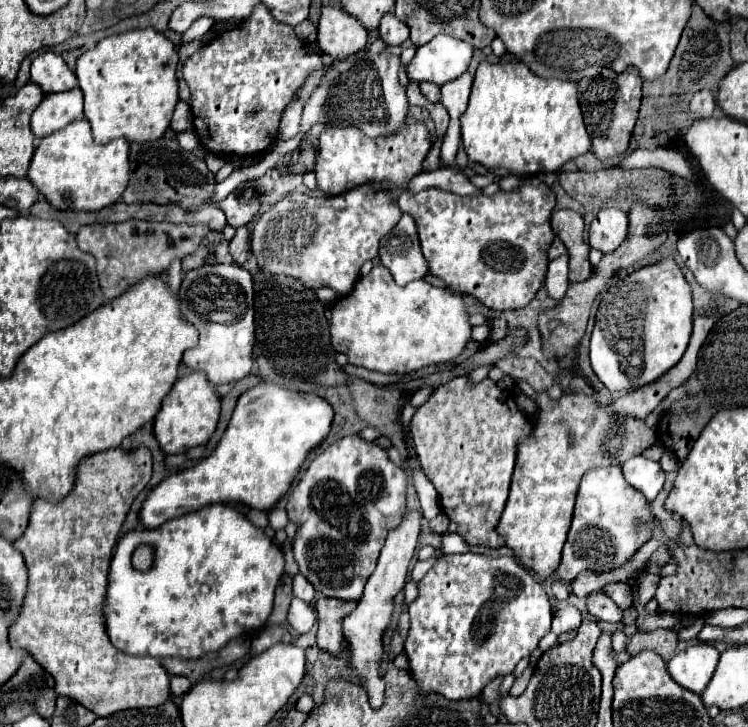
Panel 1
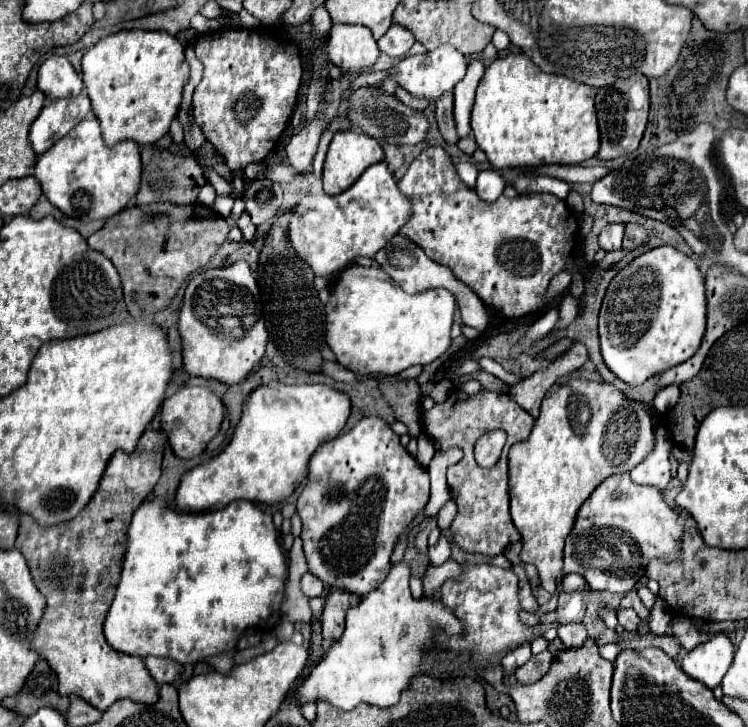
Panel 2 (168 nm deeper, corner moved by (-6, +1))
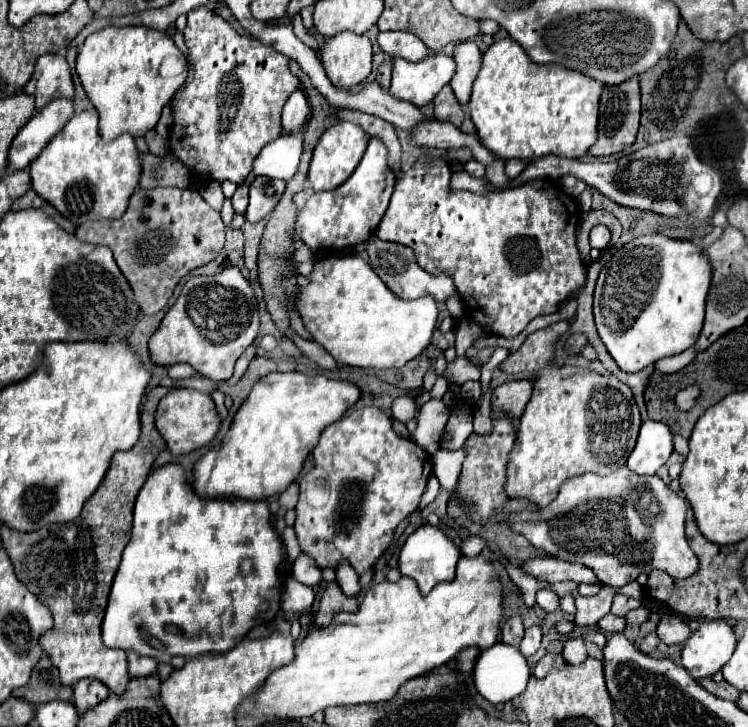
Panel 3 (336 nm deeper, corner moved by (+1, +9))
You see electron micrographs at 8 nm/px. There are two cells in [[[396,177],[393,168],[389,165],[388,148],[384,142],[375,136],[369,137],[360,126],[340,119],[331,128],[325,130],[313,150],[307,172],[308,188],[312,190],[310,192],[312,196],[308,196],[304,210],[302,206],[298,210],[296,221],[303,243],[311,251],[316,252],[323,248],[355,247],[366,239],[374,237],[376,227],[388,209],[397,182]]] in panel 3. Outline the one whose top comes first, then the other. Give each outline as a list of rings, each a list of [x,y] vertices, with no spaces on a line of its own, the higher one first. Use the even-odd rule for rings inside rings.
[[[341,119],[331,128],[325,130],[313,150],[307,172],[308,188],[320,192],[334,190],[334,188],[344,184],[350,178],[350,175],[354,173],[359,162],[361,162],[368,141],[369,134],[366,134],[360,126]]]
[[[369,137],[364,156],[350,178],[334,190],[310,192],[312,196],[308,196],[304,210],[302,206],[298,210],[296,226],[303,243],[316,252],[323,248],[355,247],[374,237],[376,227],[388,209],[397,182],[396,177],[389,165],[387,146],[380,138]]]

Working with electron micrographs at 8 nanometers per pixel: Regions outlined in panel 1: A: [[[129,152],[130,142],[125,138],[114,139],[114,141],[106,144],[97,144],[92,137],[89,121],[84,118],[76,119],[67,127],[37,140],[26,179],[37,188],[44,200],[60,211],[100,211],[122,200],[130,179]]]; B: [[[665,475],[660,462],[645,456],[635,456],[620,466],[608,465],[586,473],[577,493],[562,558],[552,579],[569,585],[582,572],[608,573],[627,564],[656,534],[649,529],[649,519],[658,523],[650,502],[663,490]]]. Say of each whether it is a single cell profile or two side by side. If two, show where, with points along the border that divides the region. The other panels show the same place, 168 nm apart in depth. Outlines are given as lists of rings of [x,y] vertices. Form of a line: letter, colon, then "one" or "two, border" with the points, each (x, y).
A: one
B: two, border (621, 466), (623, 477), (649, 502)

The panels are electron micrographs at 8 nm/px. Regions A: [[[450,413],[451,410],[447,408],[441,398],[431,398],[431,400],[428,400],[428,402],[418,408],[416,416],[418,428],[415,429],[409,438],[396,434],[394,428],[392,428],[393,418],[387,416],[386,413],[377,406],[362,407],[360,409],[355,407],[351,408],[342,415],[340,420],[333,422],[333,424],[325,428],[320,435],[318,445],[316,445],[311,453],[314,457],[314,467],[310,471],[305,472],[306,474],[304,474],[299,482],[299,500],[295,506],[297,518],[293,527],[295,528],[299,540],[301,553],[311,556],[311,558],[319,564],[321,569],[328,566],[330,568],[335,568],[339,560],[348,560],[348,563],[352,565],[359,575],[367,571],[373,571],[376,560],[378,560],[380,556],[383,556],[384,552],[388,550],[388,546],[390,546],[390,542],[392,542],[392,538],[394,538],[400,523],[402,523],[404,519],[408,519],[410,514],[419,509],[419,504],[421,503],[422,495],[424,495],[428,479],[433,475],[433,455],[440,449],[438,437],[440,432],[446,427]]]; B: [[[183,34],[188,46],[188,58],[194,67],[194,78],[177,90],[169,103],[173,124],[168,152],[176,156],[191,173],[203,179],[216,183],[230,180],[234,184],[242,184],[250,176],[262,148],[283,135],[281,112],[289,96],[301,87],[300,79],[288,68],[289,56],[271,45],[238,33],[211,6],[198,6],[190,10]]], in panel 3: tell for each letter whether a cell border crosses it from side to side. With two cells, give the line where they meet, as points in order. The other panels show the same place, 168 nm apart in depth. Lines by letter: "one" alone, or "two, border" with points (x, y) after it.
A: two, border (411, 437), (413, 441), (432, 455)
B: one

